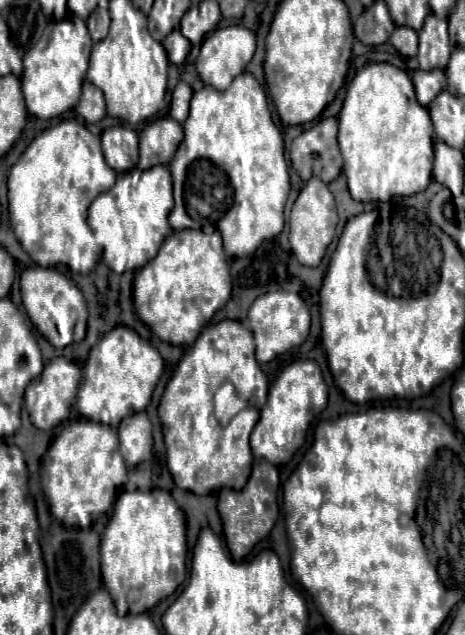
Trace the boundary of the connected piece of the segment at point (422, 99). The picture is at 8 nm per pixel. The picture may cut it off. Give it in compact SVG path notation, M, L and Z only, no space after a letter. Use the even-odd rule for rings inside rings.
M415 70L411 74L415 92L417 92L417 100L421 106L427 106L441 90L447 88L447 80L445 80L445 72L443 70L431 70L431 72L423 72L423 70Z

